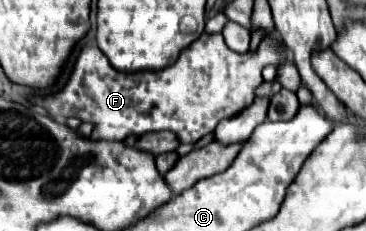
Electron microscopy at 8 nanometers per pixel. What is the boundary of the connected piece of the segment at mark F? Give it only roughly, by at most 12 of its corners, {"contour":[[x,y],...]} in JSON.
{"contour":[[203,34],[173,66],[117,72],[97,46],[33,102],[91,138],[197,142],[255,98],[285,46]]}

